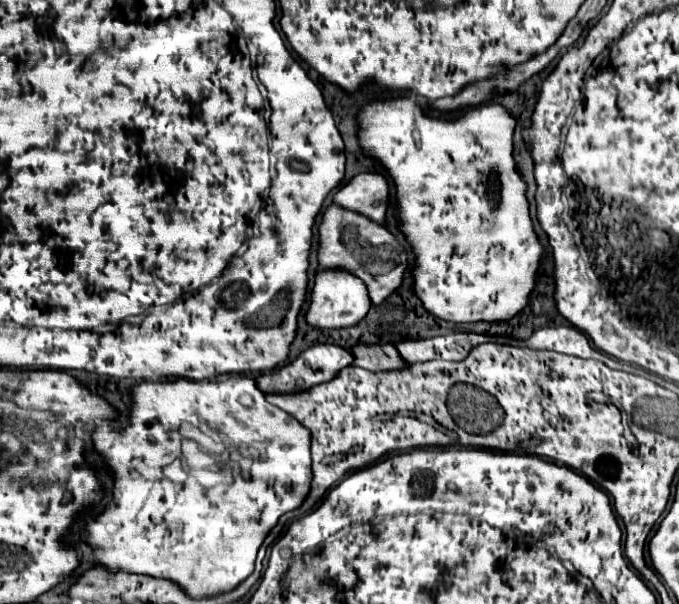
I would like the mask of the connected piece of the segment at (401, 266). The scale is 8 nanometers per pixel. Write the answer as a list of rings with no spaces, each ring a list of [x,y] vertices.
[[[328,206],[322,214],[322,222],[318,226],[318,240],[320,268],[342,268],[358,276],[366,284],[370,302],[374,306],[386,300],[400,286],[402,276],[408,268],[408,248],[402,246],[394,234],[390,234],[382,224],[376,224],[340,206]]]

